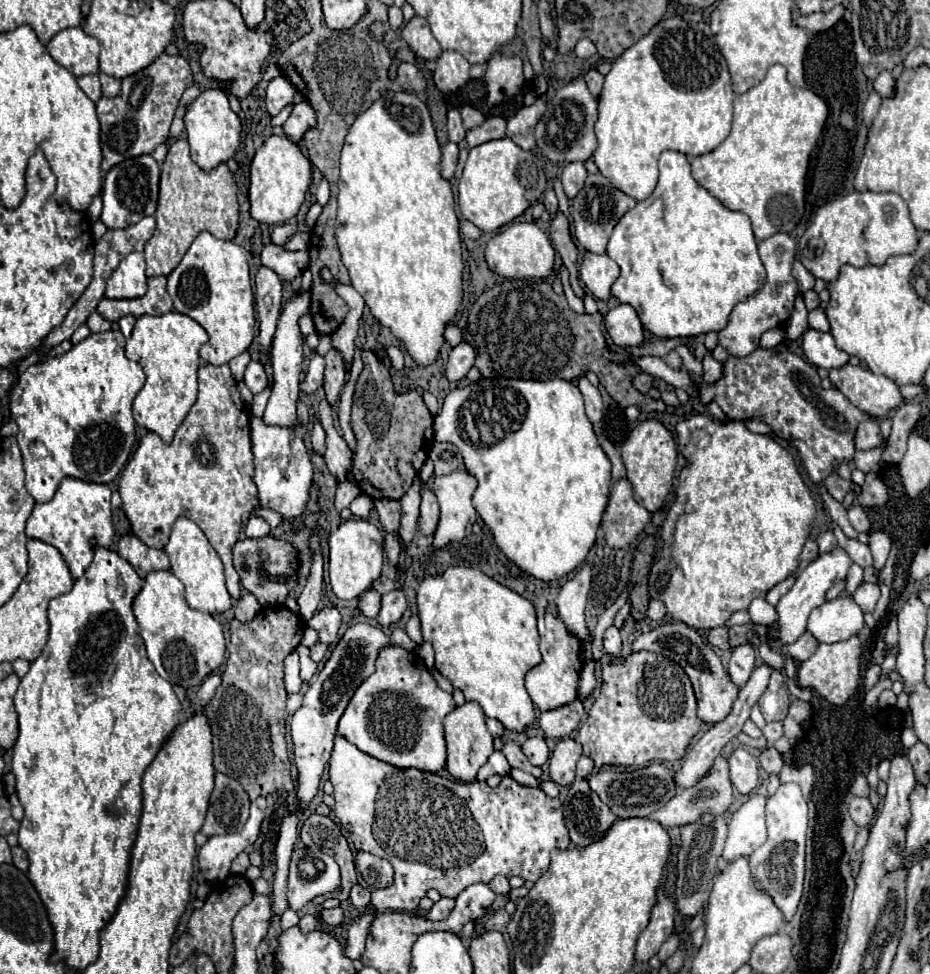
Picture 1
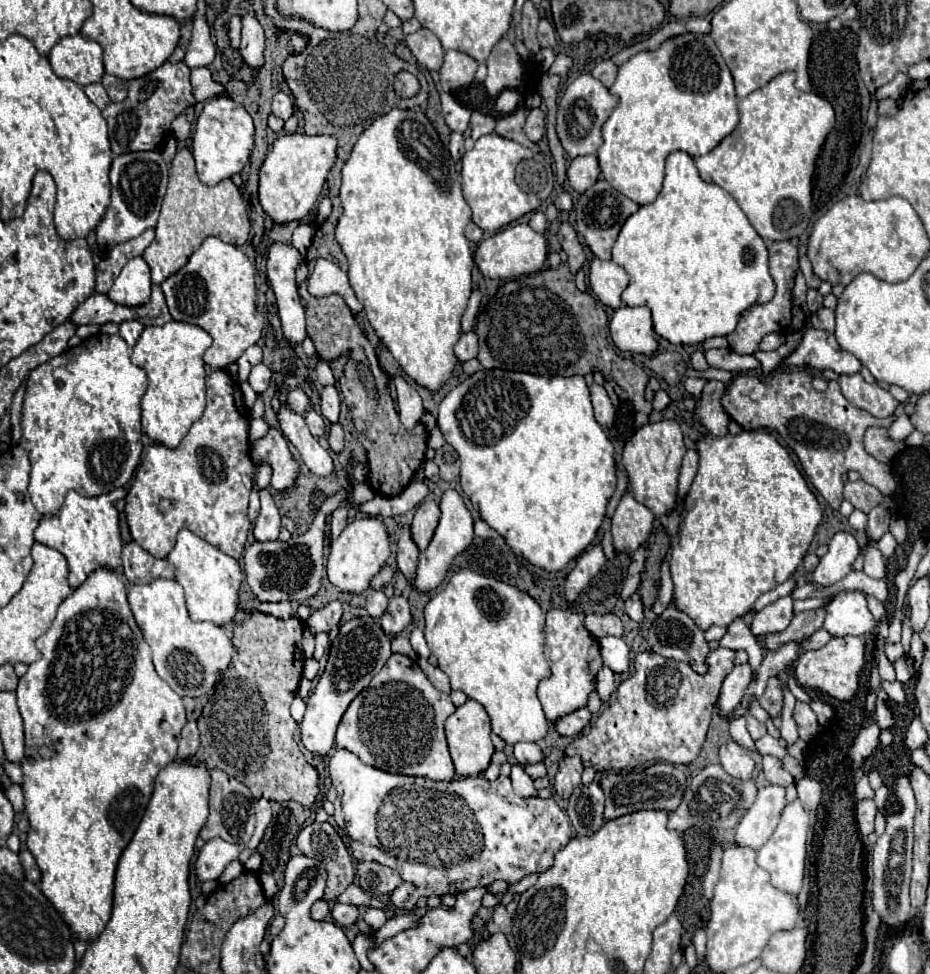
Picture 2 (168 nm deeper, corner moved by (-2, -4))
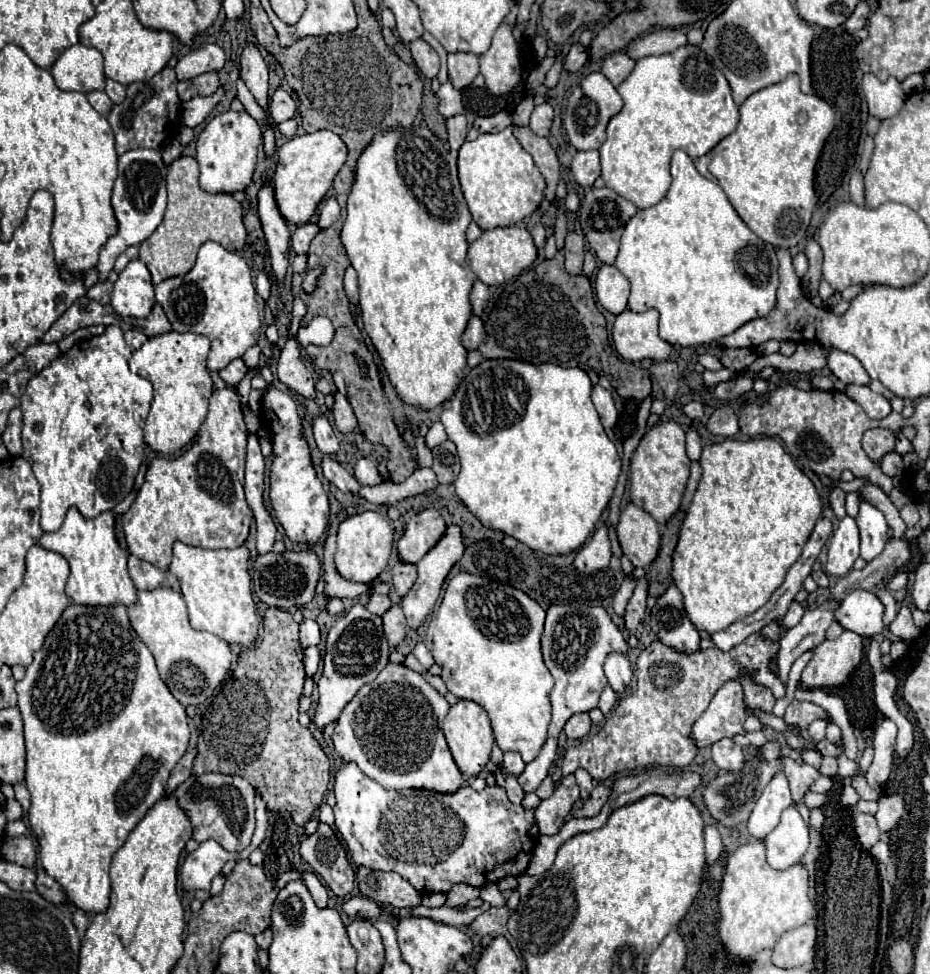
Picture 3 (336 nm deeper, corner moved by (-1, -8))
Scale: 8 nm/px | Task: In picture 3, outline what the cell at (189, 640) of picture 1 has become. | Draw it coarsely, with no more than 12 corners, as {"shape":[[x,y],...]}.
{"shape":[[173,589],[137,591],[127,611],[181,705],[209,699],[229,643],[187,621]]}

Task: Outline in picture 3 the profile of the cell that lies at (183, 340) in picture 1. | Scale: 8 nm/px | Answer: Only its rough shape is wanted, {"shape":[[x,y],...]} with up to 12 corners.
{"shape":[[149,337],[129,369],[155,389],[145,443],[173,455],[195,439],[213,381],[211,341]]}

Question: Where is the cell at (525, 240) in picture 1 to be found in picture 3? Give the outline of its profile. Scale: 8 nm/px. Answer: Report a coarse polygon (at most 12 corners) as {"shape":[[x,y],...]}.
{"shape":[[525,227],[483,231],[469,267],[485,285],[521,275],[537,259]]}

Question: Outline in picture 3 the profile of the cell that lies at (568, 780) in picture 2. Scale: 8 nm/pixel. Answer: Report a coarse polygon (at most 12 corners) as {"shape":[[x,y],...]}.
{"shape":[[565,777],[535,809],[541,835],[555,835],[579,799],[575,777]]}

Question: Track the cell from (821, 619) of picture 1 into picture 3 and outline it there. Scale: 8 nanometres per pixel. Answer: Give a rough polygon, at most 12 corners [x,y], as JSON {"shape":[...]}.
{"shape":[[853,591],[835,621],[861,637],[883,631],[883,605],[871,591]]}

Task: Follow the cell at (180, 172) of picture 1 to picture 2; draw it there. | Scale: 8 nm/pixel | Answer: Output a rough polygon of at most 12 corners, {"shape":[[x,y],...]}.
{"shape":[[192,153],[170,165],[156,239],[160,285],[214,235],[244,245],[248,209],[224,179],[200,183]]}

